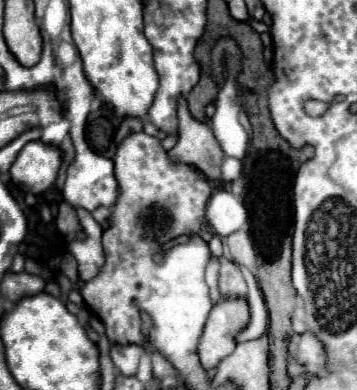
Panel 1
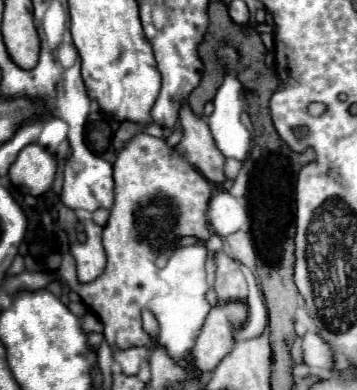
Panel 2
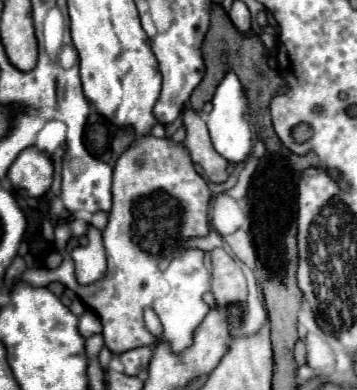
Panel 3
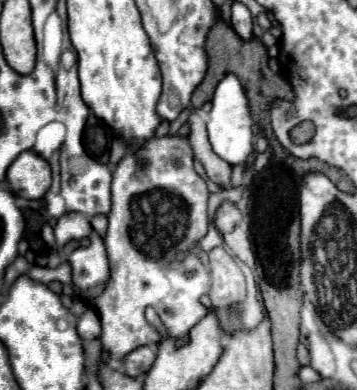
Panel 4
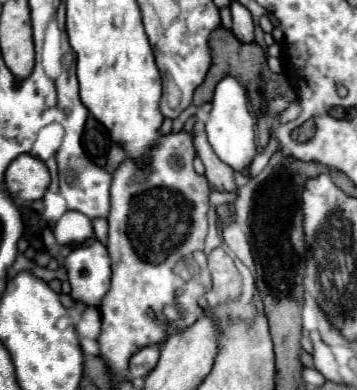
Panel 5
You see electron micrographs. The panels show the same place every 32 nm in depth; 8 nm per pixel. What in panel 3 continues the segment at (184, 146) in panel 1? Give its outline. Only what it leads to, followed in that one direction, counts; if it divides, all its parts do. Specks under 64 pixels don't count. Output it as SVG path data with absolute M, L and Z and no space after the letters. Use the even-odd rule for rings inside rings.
M186 106L184 110L184 126L186 126L184 144L190 150L192 162L200 164L212 182L224 184L230 176L228 162L212 148L206 122L200 118L198 112L190 110L190 106Z

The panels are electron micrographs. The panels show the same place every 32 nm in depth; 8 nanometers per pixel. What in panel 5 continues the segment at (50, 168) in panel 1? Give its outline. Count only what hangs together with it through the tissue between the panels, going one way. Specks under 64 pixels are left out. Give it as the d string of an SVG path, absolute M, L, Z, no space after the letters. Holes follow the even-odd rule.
M24 154L18 156L4 174L4 190L14 202L40 200L50 184L50 174L44 162Z

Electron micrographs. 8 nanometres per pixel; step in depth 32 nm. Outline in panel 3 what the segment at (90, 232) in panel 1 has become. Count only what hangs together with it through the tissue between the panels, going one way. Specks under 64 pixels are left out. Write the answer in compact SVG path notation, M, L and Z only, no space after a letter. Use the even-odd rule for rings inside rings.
M94 226L88 228L88 244L78 246L72 250L72 260L74 260L74 272L76 272L76 282L80 286L92 286L100 282L106 276L106 252L102 244L102 232L96 230Z

